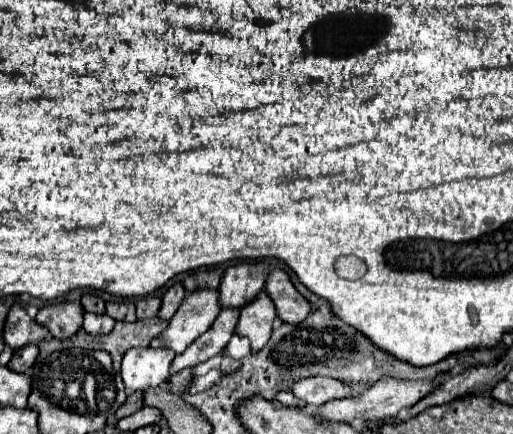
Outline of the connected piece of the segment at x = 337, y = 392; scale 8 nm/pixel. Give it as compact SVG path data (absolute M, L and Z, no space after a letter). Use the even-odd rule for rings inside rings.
M323 376L299 380L291 392L297 398L305 400L309 406L319 406L319 404L325 404L327 400L351 396L351 388L347 384L335 378L323 378Z

